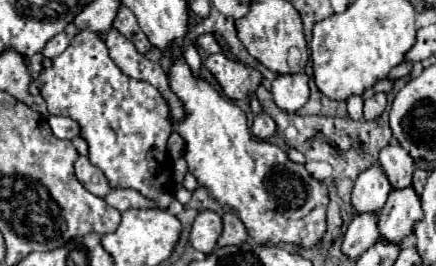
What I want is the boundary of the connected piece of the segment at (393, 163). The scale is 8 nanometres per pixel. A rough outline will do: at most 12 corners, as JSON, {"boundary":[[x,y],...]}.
{"boundary":[[395,140],[379,164],[393,190],[411,186],[415,162]]}

